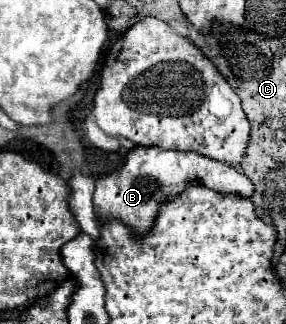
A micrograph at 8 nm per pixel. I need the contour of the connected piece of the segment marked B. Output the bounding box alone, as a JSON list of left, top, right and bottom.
[94,145,254,237]

